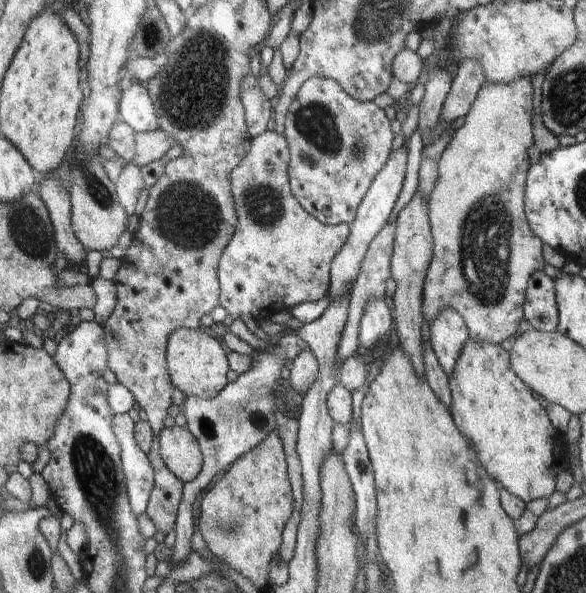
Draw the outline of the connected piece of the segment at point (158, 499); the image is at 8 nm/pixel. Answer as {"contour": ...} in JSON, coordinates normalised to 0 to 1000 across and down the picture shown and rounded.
{"contour":[[[259,745],[251,772],[263,793],[265,820],[258,828],[249,863],[268,894],[287,901],[300,885],[300,867],[311,841],[314,815],[285,789],[271,766],[271,745]]]}

